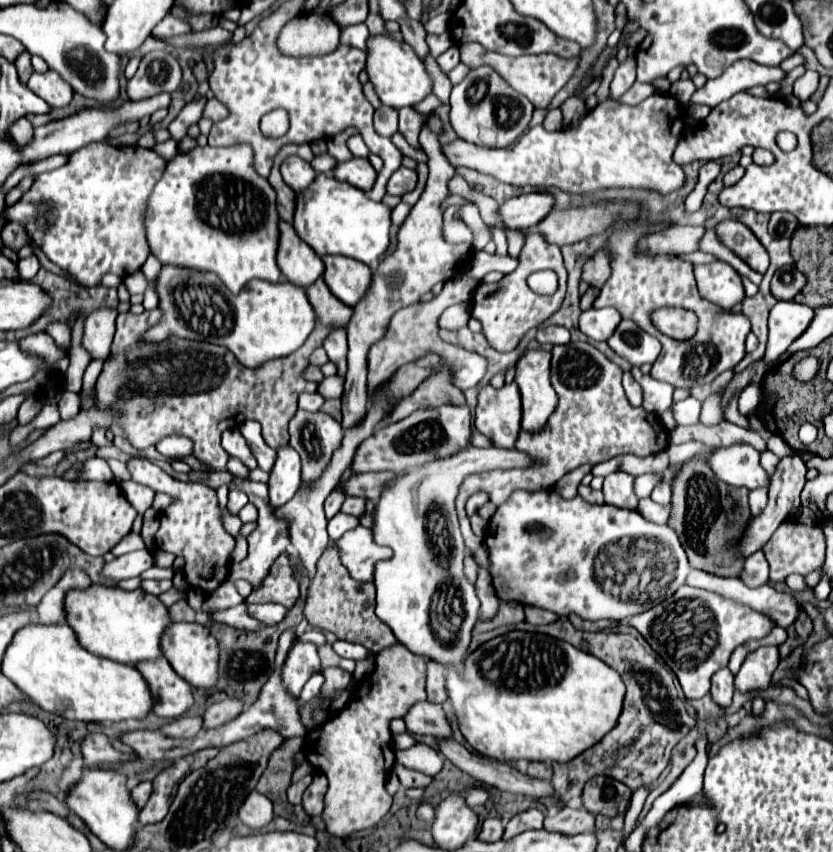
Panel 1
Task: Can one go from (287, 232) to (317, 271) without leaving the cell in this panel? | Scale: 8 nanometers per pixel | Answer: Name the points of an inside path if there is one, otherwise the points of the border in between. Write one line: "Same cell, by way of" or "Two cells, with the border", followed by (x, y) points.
Same cell, by way of (306, 271)

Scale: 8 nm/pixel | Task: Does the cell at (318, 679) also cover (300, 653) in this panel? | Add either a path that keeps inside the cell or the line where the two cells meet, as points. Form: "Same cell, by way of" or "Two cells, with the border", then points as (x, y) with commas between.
Two cells, with the border (299, 700), (300, 693), (307, 680), (317, 672), (322, 671)

